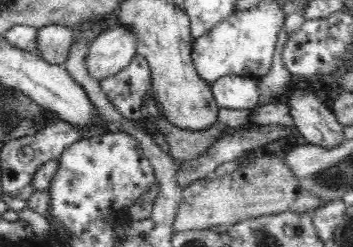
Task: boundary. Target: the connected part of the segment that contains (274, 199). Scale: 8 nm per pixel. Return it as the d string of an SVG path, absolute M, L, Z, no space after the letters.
M265 155L239 165L234 173L213 180L198 180L183 189L183 199L174 218L173 231L208 230L214 226L232 226L238 221L296 210L313 215L331 201L303 189L287 165L285 157Z

